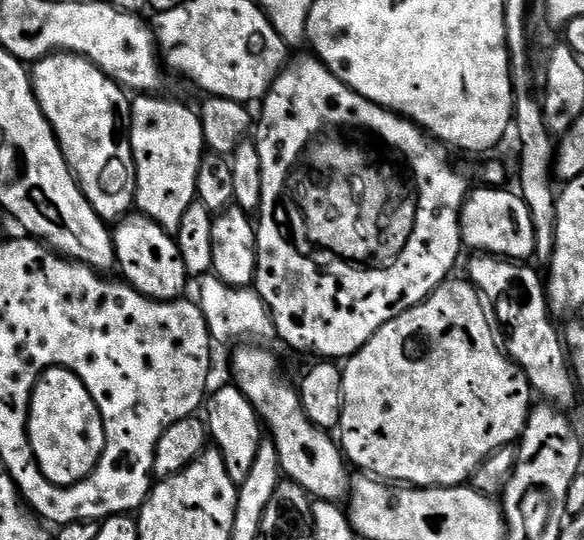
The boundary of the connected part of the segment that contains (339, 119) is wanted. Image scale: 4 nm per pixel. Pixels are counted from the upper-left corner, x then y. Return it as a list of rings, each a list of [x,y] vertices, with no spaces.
[[[309,58],[298,59],[295,63],[294,60],[287,62],[260,103],[262,116],[256,119],[256,142],[264,189],[262,204],[256,212],[258,256],[252,286],[264,305],[268,305],[279,340],[282,338],[294,351],[307,351],[326,361],[345,361],[355,355],[385,323],[423,303],[440,284],[451,278],[453,271],[450,270],[457,265],[458,254],[464,251],[458,222],[462,216],[462,206],[466,204],[468,186],[465,177],[450,164],[446,156],[447,148],[441,142],[431,138],[417,123],[411,123],[409,119],[357,95],[348,84],[336,78],[321,59]]]

